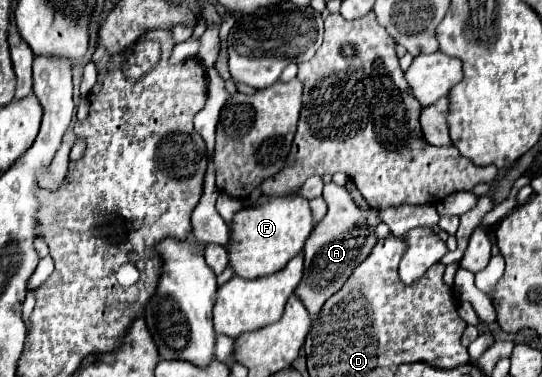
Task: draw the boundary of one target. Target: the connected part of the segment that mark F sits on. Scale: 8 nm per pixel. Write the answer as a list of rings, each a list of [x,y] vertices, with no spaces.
[[[301,195],[273,197],[261,207],[241,209],[231,221],[231,243],[229,243],[229,261],[239,277],[259,279],[281,271],[289,259],[303,251],[305,241],[313,233],[313,213],[309,201]]]

